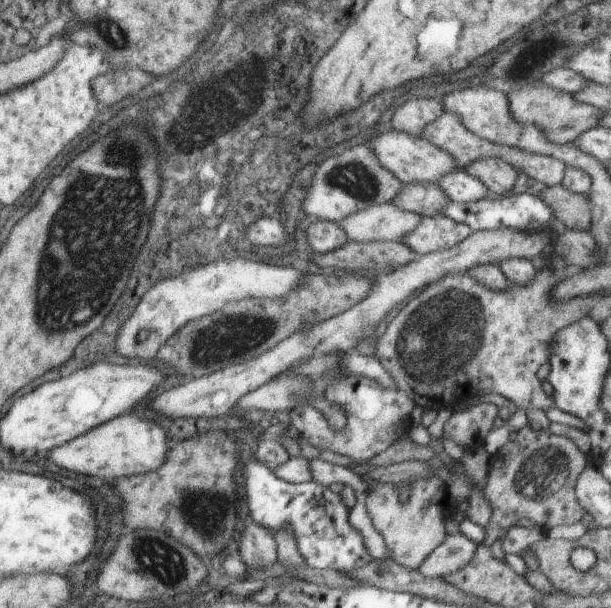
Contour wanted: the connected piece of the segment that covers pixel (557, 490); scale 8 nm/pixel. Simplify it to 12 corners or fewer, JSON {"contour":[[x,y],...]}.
{"contour":[[529,423],[491,455],[479,545],[579,522],[590,458]]}

